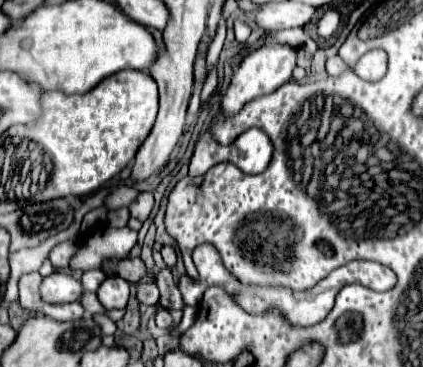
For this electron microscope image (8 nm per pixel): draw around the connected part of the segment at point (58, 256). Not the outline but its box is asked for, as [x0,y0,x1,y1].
[49,241,77,269]

